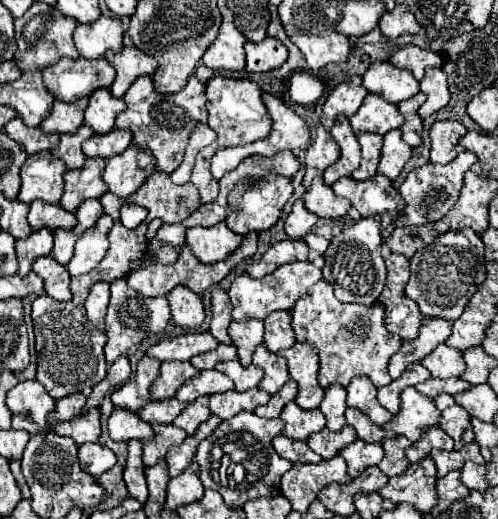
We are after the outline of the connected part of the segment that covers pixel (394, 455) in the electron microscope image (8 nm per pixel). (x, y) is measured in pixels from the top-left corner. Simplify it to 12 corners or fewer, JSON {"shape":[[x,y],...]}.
{"shape":[[405,436],[385,438],[383,474],[401,476],[409,468],[405,448],[413,442]]}

